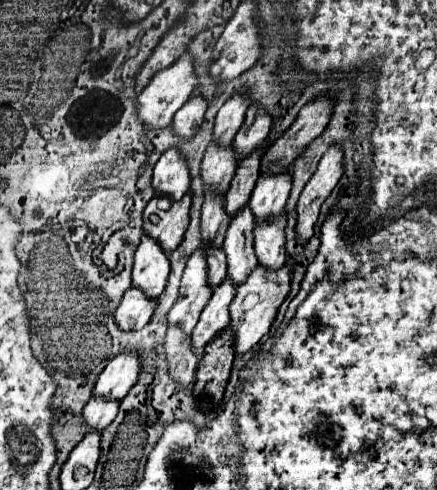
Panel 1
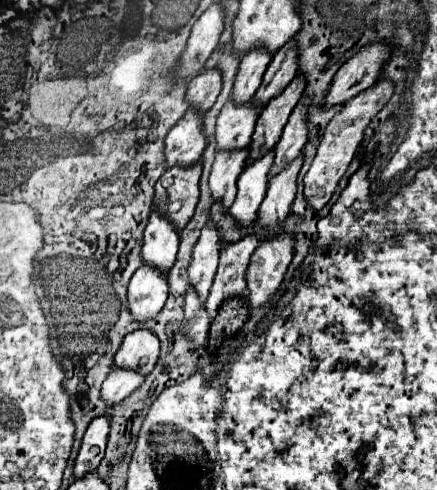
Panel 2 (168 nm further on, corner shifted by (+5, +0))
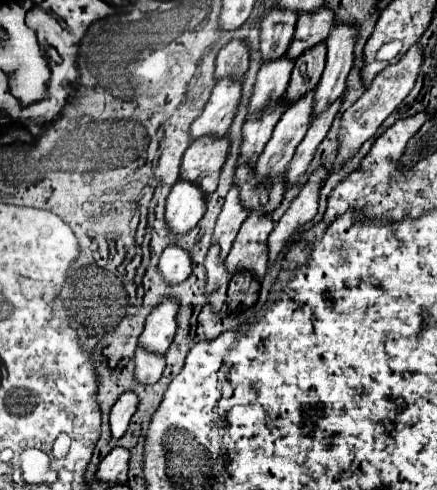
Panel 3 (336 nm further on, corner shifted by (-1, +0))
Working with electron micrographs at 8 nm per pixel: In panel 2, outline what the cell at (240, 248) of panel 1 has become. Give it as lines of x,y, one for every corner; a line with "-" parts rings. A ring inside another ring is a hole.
273,151
251,163
249,167
245,167
243,173
239,175
237,197
229,209
229,215
235,219
237,227
249,227
255,221
257,209
265,197
265,189
269,181
267,173
271,161
273,161

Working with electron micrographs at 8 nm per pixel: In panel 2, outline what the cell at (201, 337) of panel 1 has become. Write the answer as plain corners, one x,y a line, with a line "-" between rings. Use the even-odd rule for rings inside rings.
251,233
249,237
243,237
241,241
231,243
225,249
221,249
219,269
217,269
209,299
205,301
205,309
209,315
217,315
217,311
225,299
243,297
245,269
249,265
249,257
257,249
257,245
259,245
259,241

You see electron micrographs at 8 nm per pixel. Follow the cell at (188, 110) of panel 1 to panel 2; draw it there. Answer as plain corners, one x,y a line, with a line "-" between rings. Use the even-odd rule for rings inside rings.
211,69
211,71
205,71
205,73
197,75
189,83
185,99
199,113
205,113
207,109
213,107
219,91
221,91
221,73
217,69

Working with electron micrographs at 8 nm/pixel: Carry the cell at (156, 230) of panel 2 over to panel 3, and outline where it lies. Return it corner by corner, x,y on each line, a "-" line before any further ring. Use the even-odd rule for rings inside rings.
179,179
167,197
165,209
171,233
187,233
189,229
193,229
205,215
205,209
207,197
199,189
199,185

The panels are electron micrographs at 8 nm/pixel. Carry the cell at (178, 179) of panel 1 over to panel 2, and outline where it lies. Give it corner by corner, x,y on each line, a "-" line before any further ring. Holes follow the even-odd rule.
189,109
185,117
169,131
165,139
165,167
191,167
201,159
205,149
205,135
201,131
203,115

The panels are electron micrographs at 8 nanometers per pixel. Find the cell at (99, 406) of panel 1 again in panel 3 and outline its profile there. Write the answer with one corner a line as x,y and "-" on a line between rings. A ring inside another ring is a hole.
137,347
135,351
135,377
137,381
145,383
145,385
151,385
151,383
157,383
163,369
165,369
165,355
159,355
159,353
153,353
153,351
147,351
143,347

